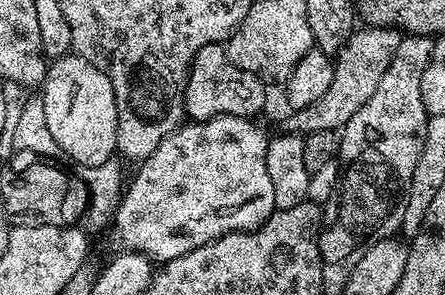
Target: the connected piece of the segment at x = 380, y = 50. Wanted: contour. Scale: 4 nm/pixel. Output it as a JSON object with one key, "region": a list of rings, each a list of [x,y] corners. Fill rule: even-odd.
{"region":[[[372,27],[357,29],[339,54],[335,55],[336,71],[334,81],[326,96],[314,100],[307,108],[289,113],[289,131],[301,136],[310,132],[343,131],[345,124],[374,96],[382,76],[386,76],[386,68],[390,68],[390,60],[394,60],[394,52],[398,52],[398,44],[402,37],[401,31],[390,27]]]}

